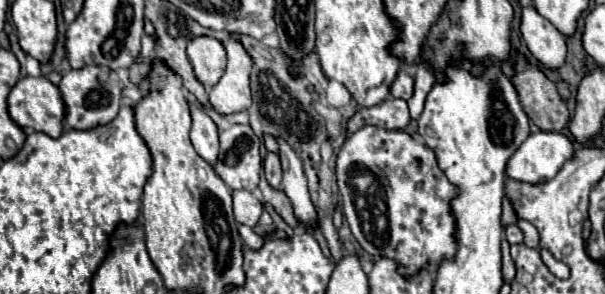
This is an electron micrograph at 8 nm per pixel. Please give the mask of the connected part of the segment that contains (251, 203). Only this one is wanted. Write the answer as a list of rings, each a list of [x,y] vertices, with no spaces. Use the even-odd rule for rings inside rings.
[[[234,190],[232,198],[234,198],[234,216],[236,216],[236,220],[240,224],[246,224],[246,226],[254,228],[260,220],[260,214],[262,214],[260,200],[254,198],[246,190]]]

